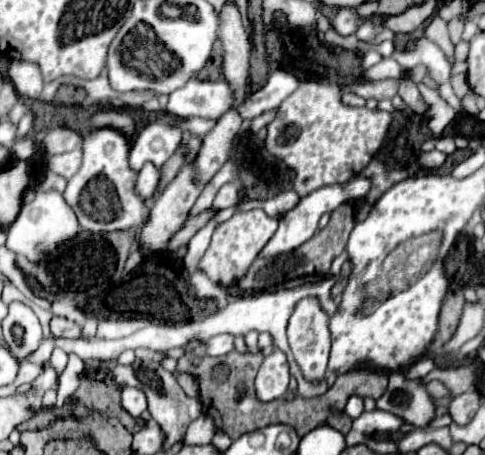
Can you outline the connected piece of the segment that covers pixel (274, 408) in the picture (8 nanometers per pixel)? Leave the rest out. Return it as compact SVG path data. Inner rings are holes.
M232 351L232 353L222 355L222 357L208 357L206 355L198 361L182 355L178 359L174 375L178 377L182 373L190 373L198 379L202 405L208 409L214 403L214 409L218 411L218 417L220 417L220 419L216 419L218 429L228 433L232 439L238 439L248 431L254 431L254 429L260 429L260 427L266 427L272 423L292 425L300 433L300 437L306 435L308 431L320 427L320 425L344 427L344 415L338 415L338 413L344 411L348 397L356 393L360 397L378 399L384 393L386 383L388 383L388 375L384 375L384 373L378 375L376 371L350 371L350 373L338 375L336 383L326 391L326 395L312 397L312 399L304 399L304 397L296 395L292 401L276 399L270 403L260 403L256 399L256 393L254 393L254 377L256 377L256 371L258 371L262 359L264 359L262 353L242 355L238 351Z

